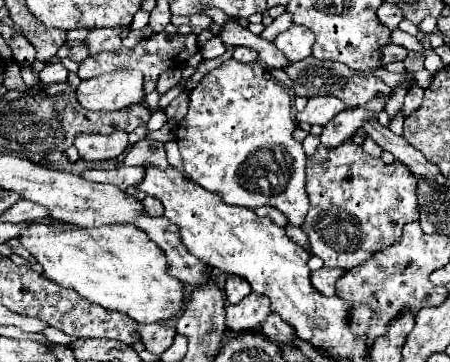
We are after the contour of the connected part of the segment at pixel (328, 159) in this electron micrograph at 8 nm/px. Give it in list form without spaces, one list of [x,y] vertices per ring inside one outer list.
[[[351,138],[335,150],[327,150],[319,144],[315,154],[307,156],[307,194],[309,212],[301,230],[309,238],[311,254],[325,254],[325,266],[337,266],[345,270],[363,264],[367,258],[371,258],[371,254],[395,244],[403,234],[403,224],[419,220],[421,214],[417,202],[417,180],[407,170],[407,166],[397,160],[393,164],[385,164],[381,158],[371,158],[369,154],[363,154],[361,144],[355,144]]]

